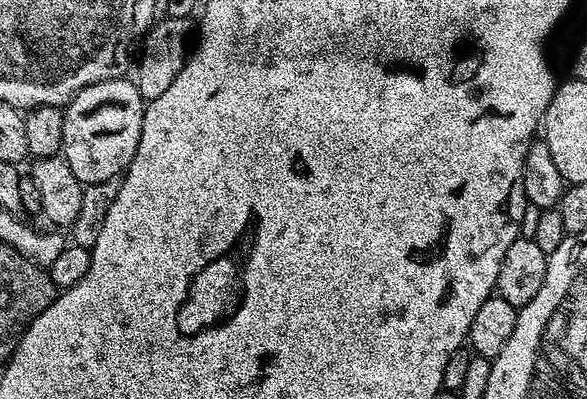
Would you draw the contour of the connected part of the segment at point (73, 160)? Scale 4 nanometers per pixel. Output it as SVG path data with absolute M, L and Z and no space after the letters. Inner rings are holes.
M127 77L91 82L66 103L63 107L62 156L80 182L101 182L123 175L134 160L134 152L138 152L145 105L135 81Z

